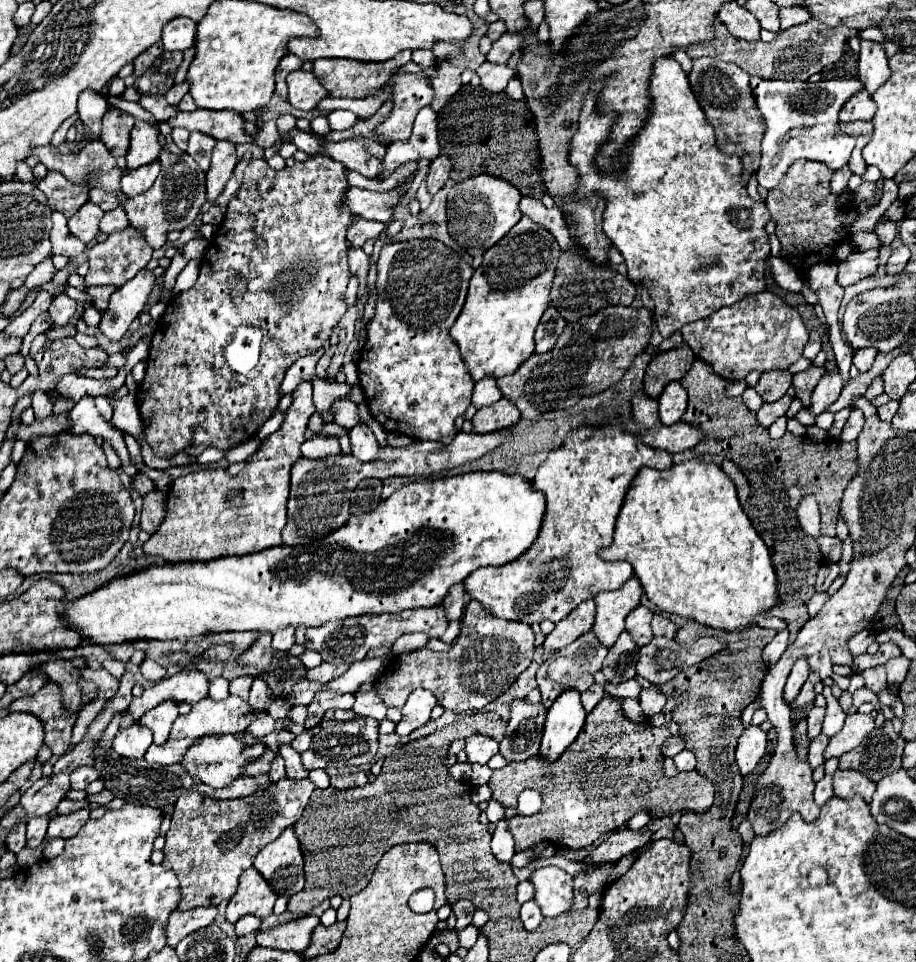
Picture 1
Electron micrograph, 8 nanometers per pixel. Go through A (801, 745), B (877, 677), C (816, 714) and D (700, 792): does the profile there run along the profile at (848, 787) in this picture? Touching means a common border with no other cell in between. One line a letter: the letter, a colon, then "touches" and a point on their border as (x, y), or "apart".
A: apart
B: apart
C: apart
D: apart

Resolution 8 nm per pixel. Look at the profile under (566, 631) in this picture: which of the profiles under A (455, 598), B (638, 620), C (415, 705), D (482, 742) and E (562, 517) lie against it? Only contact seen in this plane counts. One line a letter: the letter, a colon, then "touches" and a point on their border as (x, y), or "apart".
A: apart
B: apart
C: apart
D: apart
E: touches (574, 608)

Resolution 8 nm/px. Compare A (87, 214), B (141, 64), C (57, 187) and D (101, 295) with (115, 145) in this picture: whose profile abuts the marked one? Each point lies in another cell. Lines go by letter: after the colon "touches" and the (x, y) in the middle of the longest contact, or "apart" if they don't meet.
A: apart
B: apart
C: apart
D: apart

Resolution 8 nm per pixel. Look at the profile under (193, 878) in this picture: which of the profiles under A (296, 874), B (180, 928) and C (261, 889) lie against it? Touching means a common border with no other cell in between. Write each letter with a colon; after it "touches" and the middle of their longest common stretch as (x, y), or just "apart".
A: touches (268, 843)
B: touches (197, 907)
C: touches (239, 881)

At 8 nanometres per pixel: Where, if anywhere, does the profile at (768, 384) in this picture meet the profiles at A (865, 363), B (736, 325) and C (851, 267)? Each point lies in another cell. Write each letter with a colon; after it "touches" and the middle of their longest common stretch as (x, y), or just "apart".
A: apart
B: touches (774, 368)
C: apart

